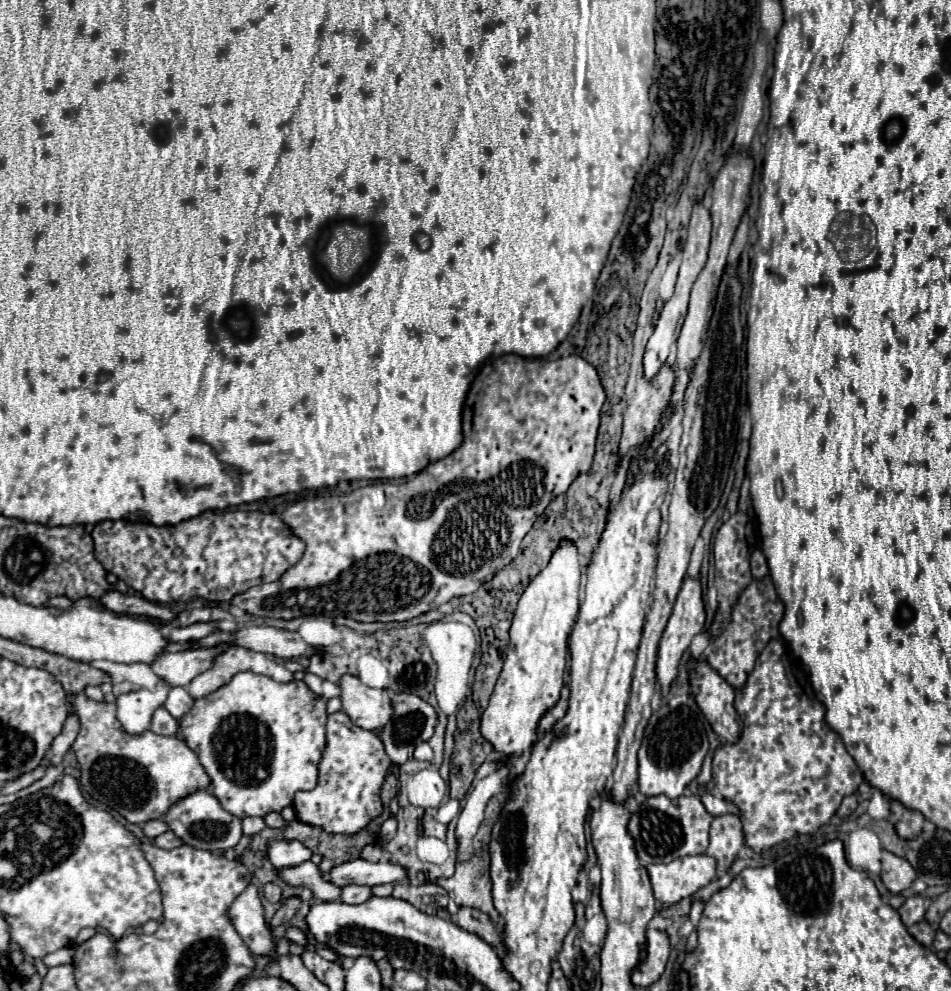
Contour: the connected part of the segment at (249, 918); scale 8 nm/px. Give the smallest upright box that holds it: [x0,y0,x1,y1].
[230,884,276,956]

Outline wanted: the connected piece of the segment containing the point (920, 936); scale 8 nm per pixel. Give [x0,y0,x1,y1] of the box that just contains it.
[908,920,934,948]

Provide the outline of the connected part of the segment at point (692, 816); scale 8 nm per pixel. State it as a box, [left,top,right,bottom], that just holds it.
[626,794,714,866]

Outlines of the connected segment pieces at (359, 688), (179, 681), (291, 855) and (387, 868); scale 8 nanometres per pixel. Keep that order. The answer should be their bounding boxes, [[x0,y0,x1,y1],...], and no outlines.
[[342,676,392,730],[152,644,232,686],[268,840,312,870],[326,858,408,886]]

